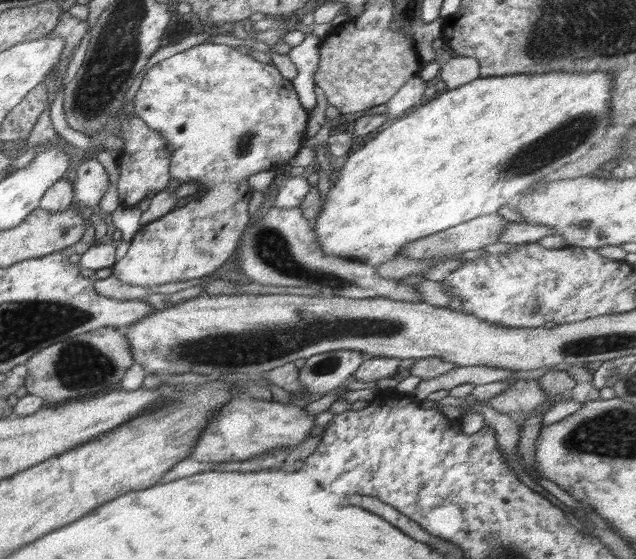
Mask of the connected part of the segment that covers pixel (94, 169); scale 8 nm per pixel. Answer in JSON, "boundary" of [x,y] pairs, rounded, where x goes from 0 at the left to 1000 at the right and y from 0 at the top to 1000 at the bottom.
{"boundary":[[[145,283],[119,299],[119,320],[113,329],[119,360],[140,377],[157,363],[170,342],[173,324],[165,299]]]}

